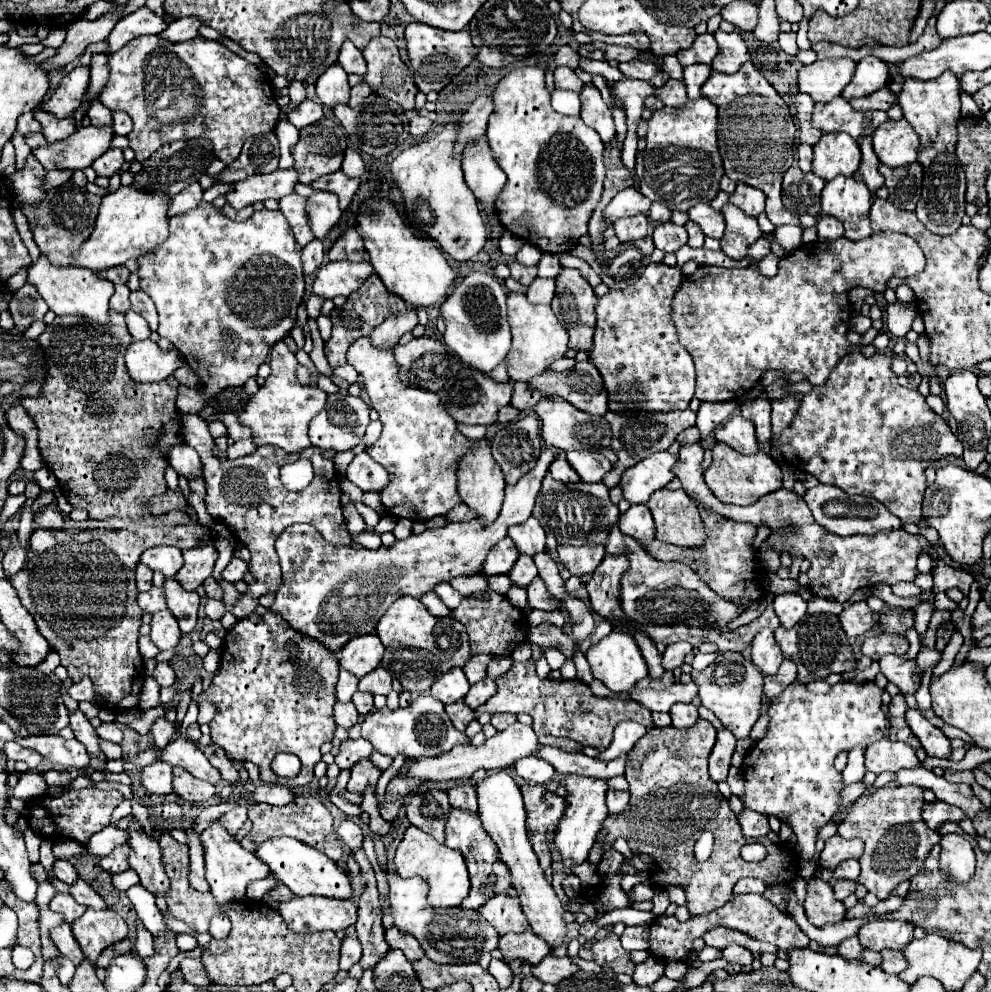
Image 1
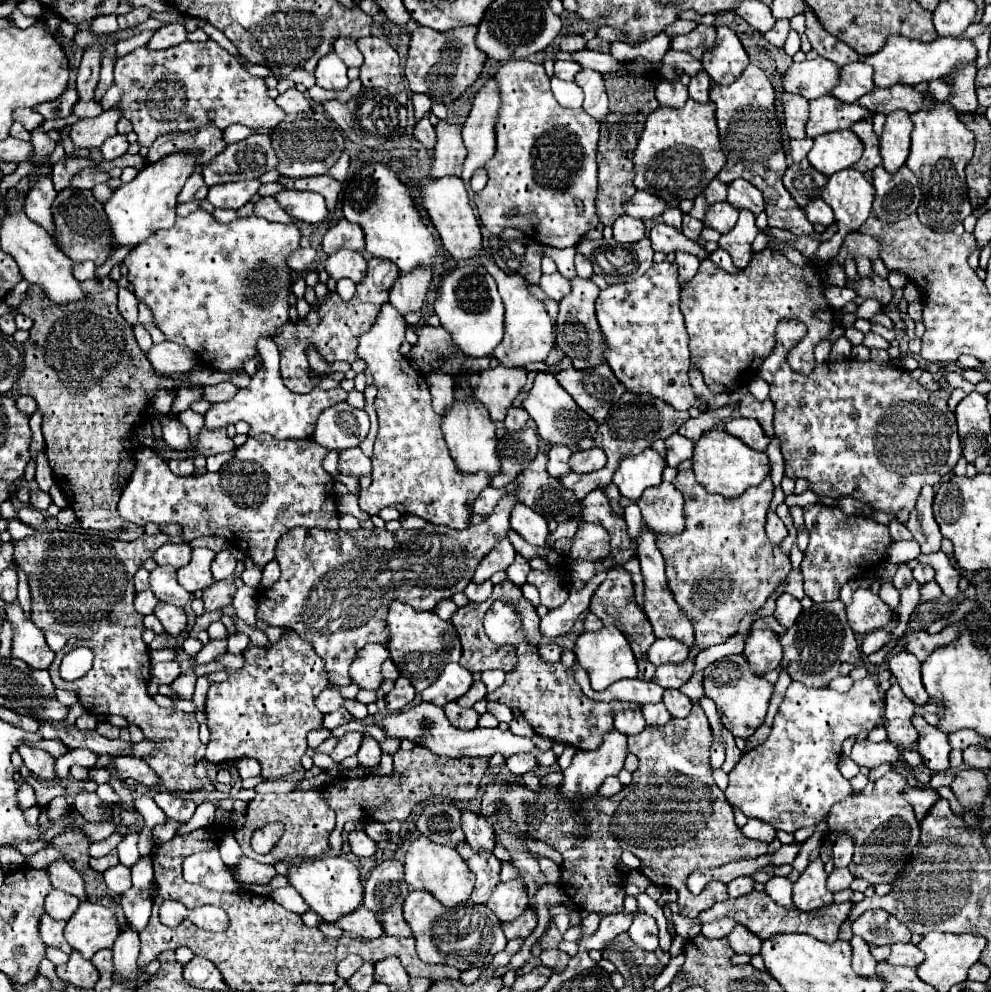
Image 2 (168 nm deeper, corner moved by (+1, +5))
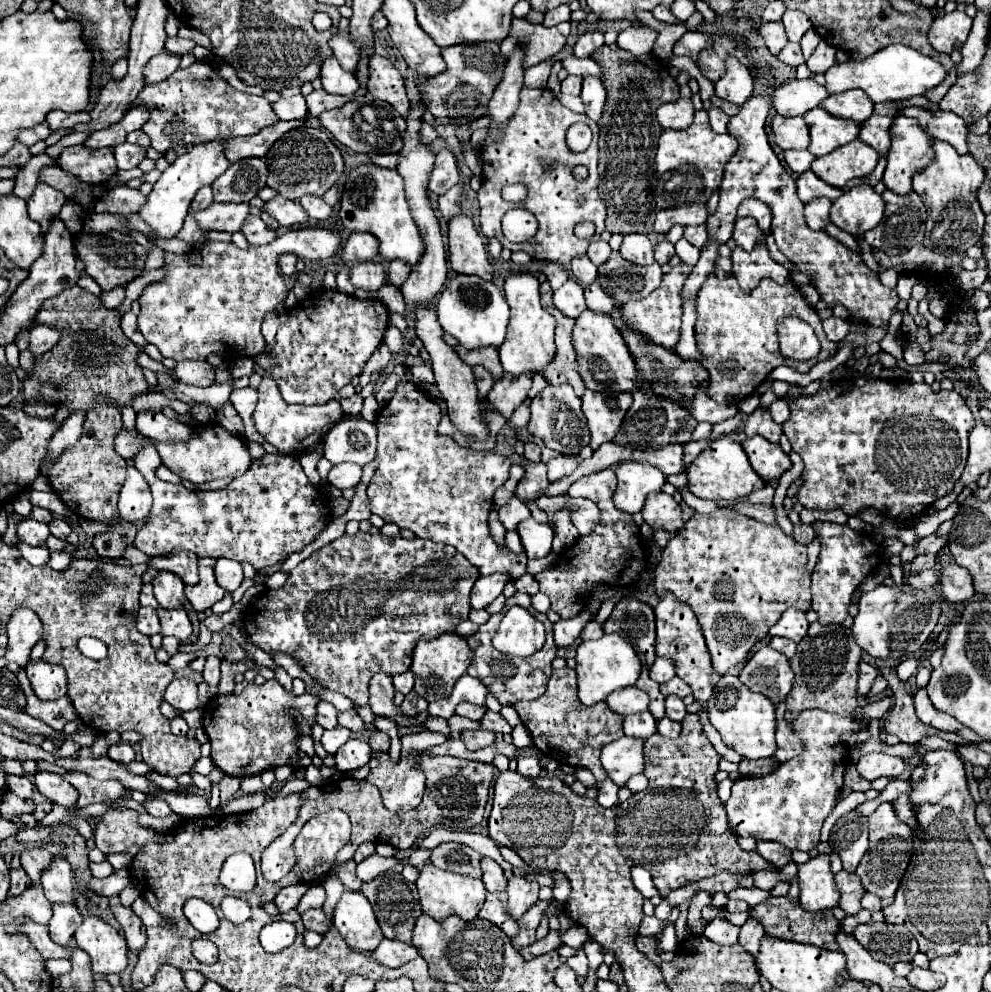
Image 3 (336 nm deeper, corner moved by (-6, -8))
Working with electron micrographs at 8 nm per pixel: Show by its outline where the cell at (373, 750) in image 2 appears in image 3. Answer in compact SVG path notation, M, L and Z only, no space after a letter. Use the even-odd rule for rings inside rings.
M374 732L372 734L372 738L370 738L370 748L372 748L372 752L374 752L374 756L378 756L378 754L382 754L382 752L386 752L388 748L390 748L390 738L384 734L384 732Z

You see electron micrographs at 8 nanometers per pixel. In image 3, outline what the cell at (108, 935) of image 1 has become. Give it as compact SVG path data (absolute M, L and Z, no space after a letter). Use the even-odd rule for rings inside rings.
M96 916L84 918L84 922L74 932L74 940L78 948L90 954L92 972L120 974L128 964L124 936Z

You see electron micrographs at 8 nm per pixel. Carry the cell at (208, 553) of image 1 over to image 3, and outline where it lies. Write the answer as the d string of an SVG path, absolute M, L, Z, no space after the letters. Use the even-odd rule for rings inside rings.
M200 566L198 574L200 574L200 582L194 584L194 586L186 586L186 598L192 604L192 608L200 612L200 610L212 608L212 604L222 600L226 590L218 586L212 568Z

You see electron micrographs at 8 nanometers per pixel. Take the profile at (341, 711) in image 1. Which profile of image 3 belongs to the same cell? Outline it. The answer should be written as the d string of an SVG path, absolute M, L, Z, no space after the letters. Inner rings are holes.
M336 726L336 728L332 728L332 730L324 730L324 734L322 734L322 746L324 746L324 750L326 752L330 752L330 754L334 754L346 740L350 740L352 738L352 732L348 730L348 728L342 728L342 726Z

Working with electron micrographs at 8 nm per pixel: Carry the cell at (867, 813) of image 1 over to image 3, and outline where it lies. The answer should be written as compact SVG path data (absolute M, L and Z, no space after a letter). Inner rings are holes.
M882 802L874 814L868 816L868 830L870 830L870 846L866 854L862 856L862 862L858 864L858 878L862 880L862 886L880 898L894 896L898 890L898 884L908 868L908 862L912 858L914 850L914 830L898 818L894 812L892 802Z

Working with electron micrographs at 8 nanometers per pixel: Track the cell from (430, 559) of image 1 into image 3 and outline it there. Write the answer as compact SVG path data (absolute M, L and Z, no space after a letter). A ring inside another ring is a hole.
M358 532L354 536L340 536L338 540L322 546L318 552L314 552L312 556L308 556L306 560L302 560L290 574L288 580L282 588L278 590L264 590L262 594L258 594L248 608L244 610L244 630L248 634L248 638L260 646L264 652L284 652L284 654L296 654L300 658L300 664L304 666L304 670L322 680L322 684L328 690L336 690L344 696L348 696L356 708L362 708L368 704L368 682L376 672L386 672L386 674L400 674L406 672L410 668L412 662L412 650L416 646L416 642L420 638L436 638L444 632L454 632L454 628L468 618L470 612L470 590L474 586L474 582L478 580L478 568L474 568L462 554L458 554L456 548L450 548L446 544L436 544L430 540L422 540L422 538L414 538L414 540L404 540L404 538L390 538L384 534L372 536L368 532Z

